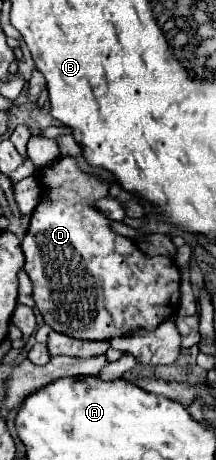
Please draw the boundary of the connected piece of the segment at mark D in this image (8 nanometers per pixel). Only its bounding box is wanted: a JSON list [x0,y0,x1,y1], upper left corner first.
[22,157,180,341]

